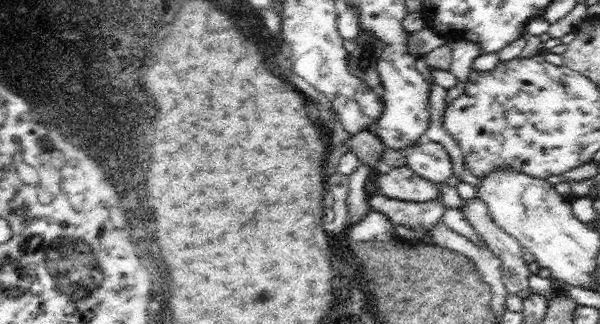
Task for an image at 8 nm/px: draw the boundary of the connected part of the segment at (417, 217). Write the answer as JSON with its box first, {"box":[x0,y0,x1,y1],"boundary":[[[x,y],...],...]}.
{"box":[368,193,446,231],"boundary":[[[376,193],[368,197],[370,209],[372,211],[380,211],[384,215],[390,217],[392,225],[410,225],[410,227],[424,227],[426,231],[432,229],[432,225],[436,225],[442,217],[442,213],[446,211],[440,199],[430,199],[430,201],[416,201],[416,203],[408,203],[408,201],[396,201],[386,197],[384,193]]]}

